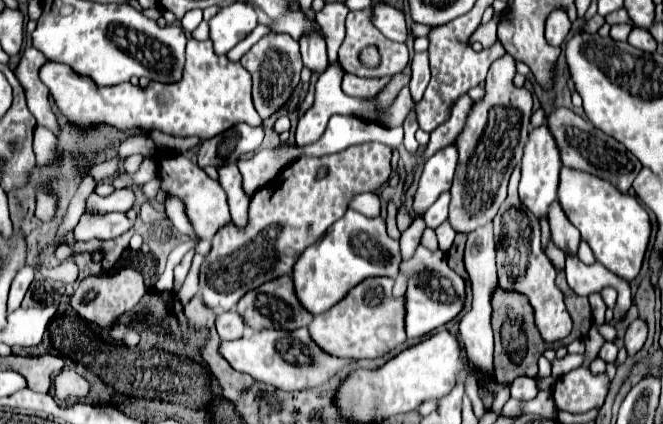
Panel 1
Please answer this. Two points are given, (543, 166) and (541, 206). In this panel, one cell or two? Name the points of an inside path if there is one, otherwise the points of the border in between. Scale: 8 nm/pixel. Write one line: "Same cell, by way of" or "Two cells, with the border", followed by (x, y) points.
Same cell, by way of (547, 188)

